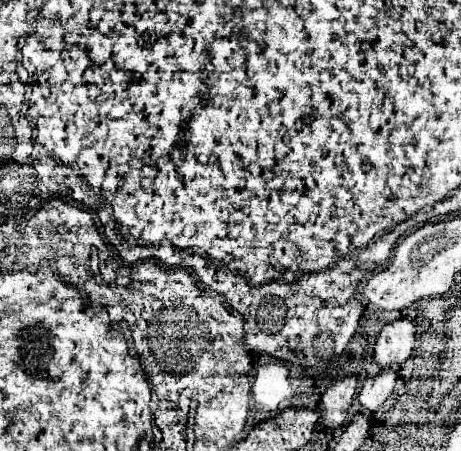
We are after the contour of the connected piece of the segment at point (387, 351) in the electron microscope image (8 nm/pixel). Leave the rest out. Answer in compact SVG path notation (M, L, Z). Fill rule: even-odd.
M409 317L387 323L377 337L375 361L381 367L399 369L399 365L405 363L413 353L415 335L417 335L417 323Z

